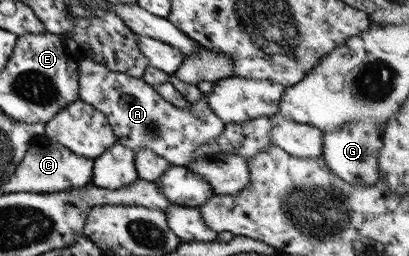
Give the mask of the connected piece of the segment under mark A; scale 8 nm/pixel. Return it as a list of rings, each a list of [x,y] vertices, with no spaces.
[[[79,56],[77,73],[79,99],[103,113],[112,128],[115,142],[134,153],[148,148],[170,165],[184,168],[198,157],[195,151],[199,145],[215,140],[223,130],[223,121],[216,117],[204,98],[190,103],[187,108],[178,109],[161,99],[141,78],[112,72],[88,57]]]

